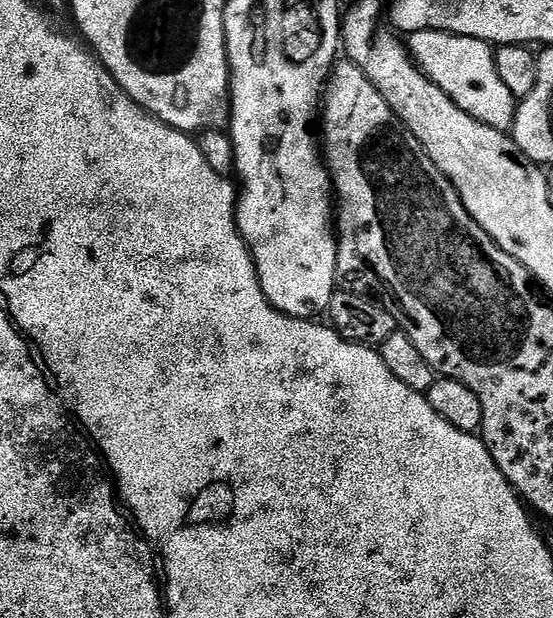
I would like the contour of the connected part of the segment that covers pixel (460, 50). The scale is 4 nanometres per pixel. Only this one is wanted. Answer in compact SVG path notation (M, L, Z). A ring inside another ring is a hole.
M446 30L415 32L407 42L413 61L463 112L475 120L502 132L512 131L518 99L503 84L495 68L495 50L490 43L478 38L448 34Z

